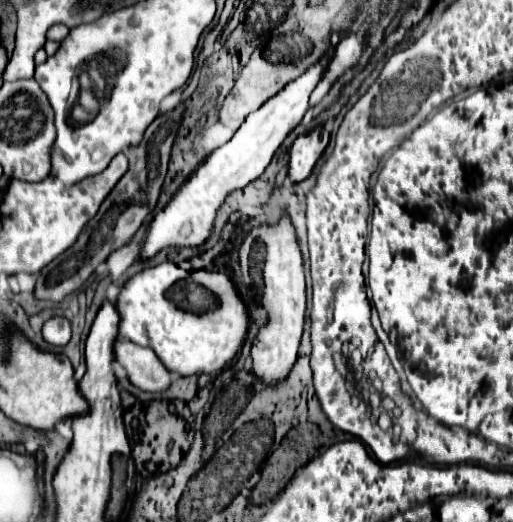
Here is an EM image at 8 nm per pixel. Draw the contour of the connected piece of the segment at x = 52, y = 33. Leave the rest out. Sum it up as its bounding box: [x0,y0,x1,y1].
[46,23,68,41]

